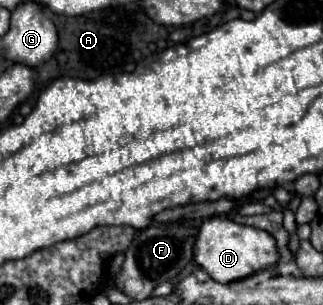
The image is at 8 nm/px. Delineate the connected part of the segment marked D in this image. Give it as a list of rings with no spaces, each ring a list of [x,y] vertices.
[[[212,216],[202,222],[200,234],[196,236],[196,250],[192,256],[192,262],[198,268],[206,270],[210,274],[210,278],[220,284],[228,284],[228,282],[246,278],[250,274],[258,272],[260,268],[278,270],[278,260],[280,260],[280,256],[276,250],[276,242],[268,232],[252,228],[252,226],[236,224],[236,222],[232,222],[228,218],[220,218],[220,216]]]

